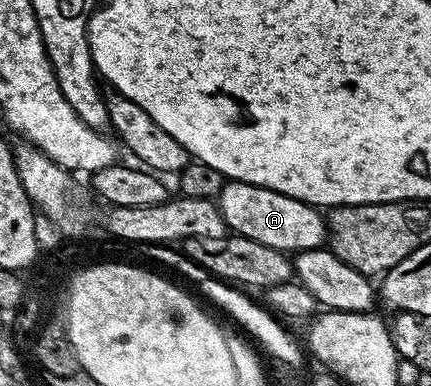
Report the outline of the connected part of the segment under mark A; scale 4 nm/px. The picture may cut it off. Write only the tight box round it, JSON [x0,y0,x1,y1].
[215,180,327,252]

